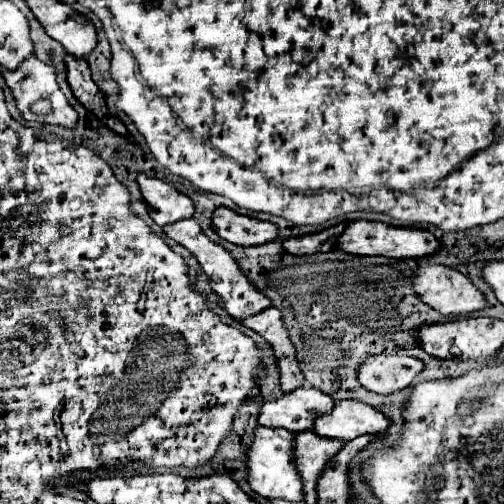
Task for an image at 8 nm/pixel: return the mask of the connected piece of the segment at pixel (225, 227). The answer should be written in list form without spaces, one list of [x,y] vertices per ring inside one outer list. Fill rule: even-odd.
[[[220,206],[212,212],[212,230],[220,238],[224,238],[232,244],[238,244],[238,246],[266,244],[266,242],[274,240],[276,232],[278,232],[278,228],[270,222],[240,216],[224,206]]]

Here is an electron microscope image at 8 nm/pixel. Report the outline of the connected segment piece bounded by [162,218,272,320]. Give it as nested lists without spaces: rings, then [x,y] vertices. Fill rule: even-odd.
[[[188,218],[188,220],[178,220],[174,224],[168,224],[162,228],[164,234],[172,240],[176,240],[178,244],[182,244],[186,250],[190,250],[190,254],[198,260],[198,264],[202,266],[202,272],[208,276],[208,282],[210,282],[210,288],[212,292],[218,296],[220,300],[220,306],[232,316],[232,318],[238,318],[238,320],[244,320],[248,316],[254,316],[256,312],[272,306],[268,304],[268,298],[266,296],[260,296],[260,292],[256,292],[256,288],[252,288],[252,284],[248,284],[248,278],[240,272],[240,268],[236,268],[236,262],[232,260],[230,252],[226,252],[220,244],[214,244],[212,240],[208,240],[202,232],[200,232],[200,226],[196,224],[194,218]]]

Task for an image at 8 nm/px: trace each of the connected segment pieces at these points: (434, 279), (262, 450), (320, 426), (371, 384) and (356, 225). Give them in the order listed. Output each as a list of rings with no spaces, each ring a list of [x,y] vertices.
[[[422,264],[414,272],[412,286],[414,286],[414,292],[422,298],[424,304],[428,304],[430,308],[438,310],[444,316],[468,314],[468,312],[474,312],[474,310],[480,310],[480,308],[486,306],[486,300],[484,300],[482,292],[466,276],[462,276],[458,270],[454,270],[450,266],[442,266],[442,264]]]
[[[256,426],[252,444],[246,450],[246,468],[248,468],[246,480],[258,496],[268,500],[276,500],[276,498],[284,498],[292,502],[302,500],[302,480],[292,464],[292,436],[294,434],[284,428]]]
[[[340,400],[330,414],[314,420],[314,434],[348,442],[362,434],[376,434],[388,428],[388,418],[376,408],[358,400]]]
[[[368,356],[358,368],[362,388],[376,394],[400,392],[424,370],[424,364],[408,356]]]
[[[356,220],[348,222],[348,228],[336,240],[336,248],[352,256],[388,256],[388,258],[422,258],[440,250],[440,242],[420,228],[396,228],[384,222]]]

